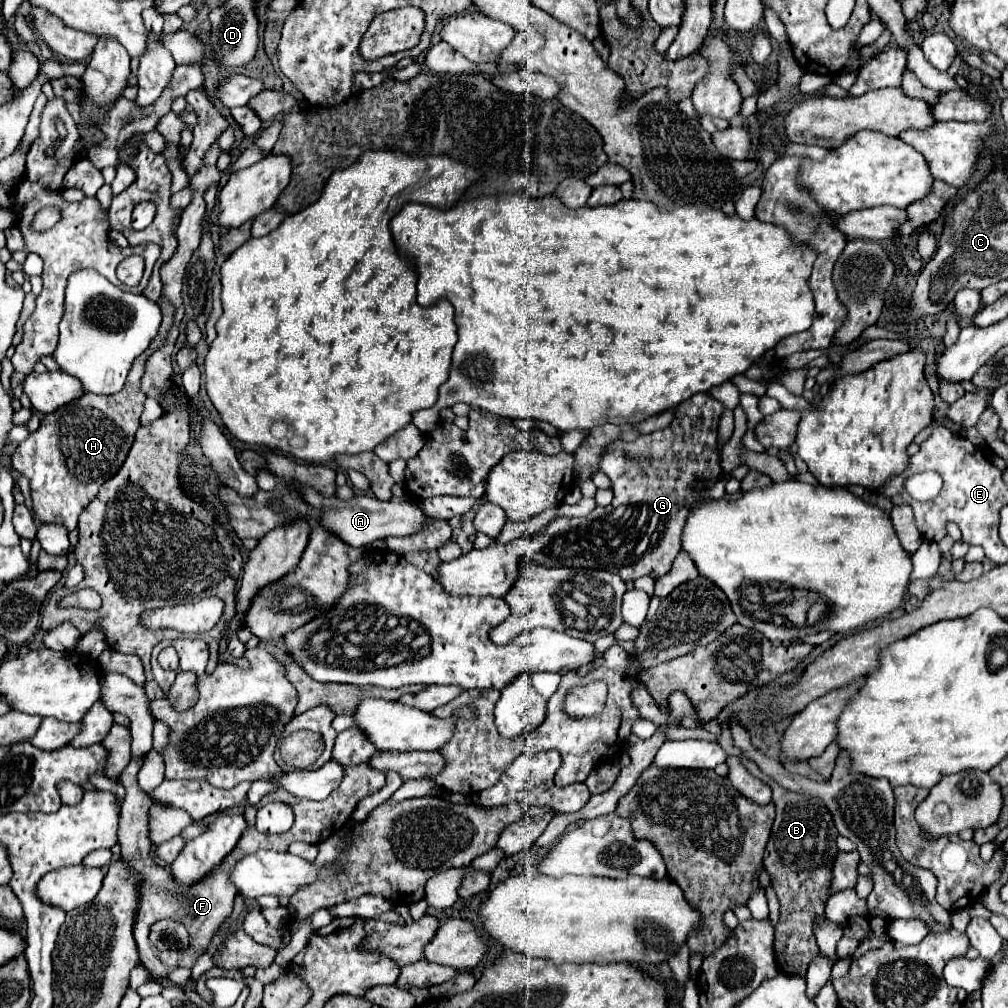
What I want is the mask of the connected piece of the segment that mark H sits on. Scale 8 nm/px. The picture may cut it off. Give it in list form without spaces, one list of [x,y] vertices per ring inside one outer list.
[[[163,303],[163,325],[159,335],[153,339],[149,349],[133,361],[127,375],[125,387],[113,395],[93,395],[85,393],[61,409],[43,417],[39,429],[23,441],[11,455],[13,467],[25,475],[31,483],[31,499],[35,515],[41,523],[61,523],[69,531],[77,527],[81,511],[97,497],[99,487],[117,473],[133,445],[135,431],[139,429],[139,417],[143,413],[145,395],[141,393],[141,375],[145,371],[145,361],[151,351],[163,345],[163,339],[173,321],[173,307]]]

